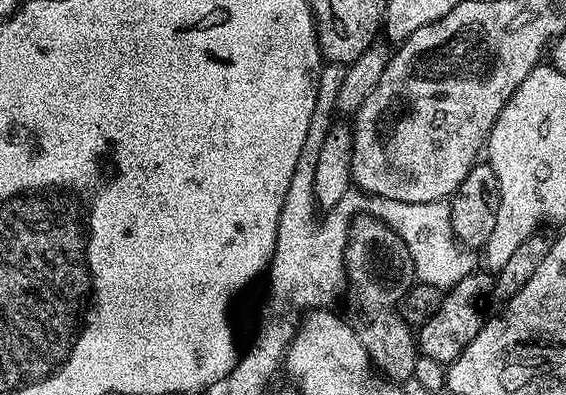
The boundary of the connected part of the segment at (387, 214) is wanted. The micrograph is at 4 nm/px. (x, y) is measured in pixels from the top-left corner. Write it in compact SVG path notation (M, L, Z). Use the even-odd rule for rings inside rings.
M395 199L378 200L376 216L386 222L400 238L414 263L416 278L422 283L446 291L476 270L474 253L464 247L455 235L451 205L448 200L433 203L404 203Z

